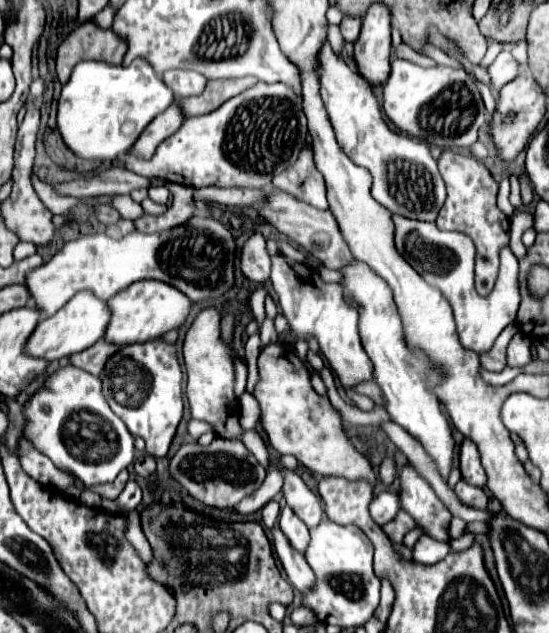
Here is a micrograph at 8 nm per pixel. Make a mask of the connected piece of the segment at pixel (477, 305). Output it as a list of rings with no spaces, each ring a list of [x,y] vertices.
[[[393,216],[395,222],[395,244],[399,254],[423,276],[423,280],[441,290],[445,300],[451,304],[459,342],[463,348],[469,348],[477,354],[489,352],[497,336],[509,326],[519,308],[519,286],[517,286],[517,258],[509,246],[501,248],[499,276],[495,288],[489,296],[477,294],[473,286],[473,264],[475,264],[475,246],[469,236],[461,232],[443,232],[435,222],[419,222],[403,216]]]

